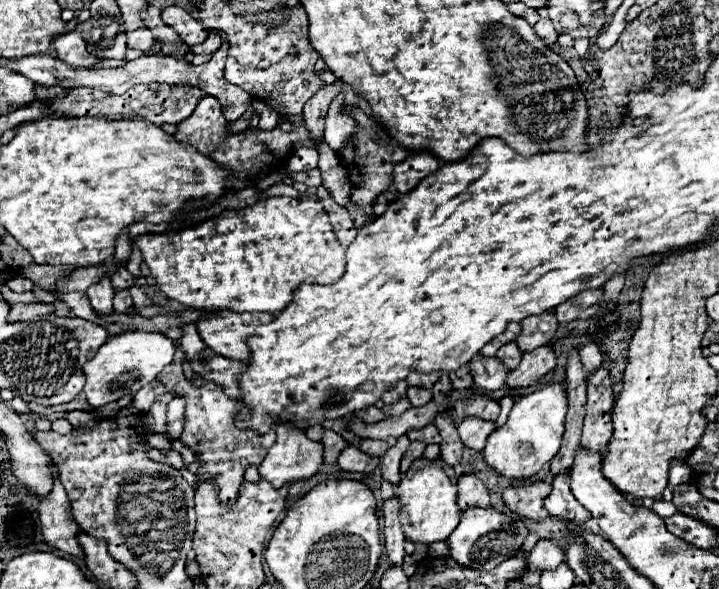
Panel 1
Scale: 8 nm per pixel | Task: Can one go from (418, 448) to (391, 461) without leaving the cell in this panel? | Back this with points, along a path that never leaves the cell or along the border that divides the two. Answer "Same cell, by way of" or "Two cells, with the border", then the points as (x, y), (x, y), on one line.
Two cells, with the border (401, 474), (401, 460), (404, 456), (404, 453), (408, 450), (408, 447), (410, 446), (411, 442)

